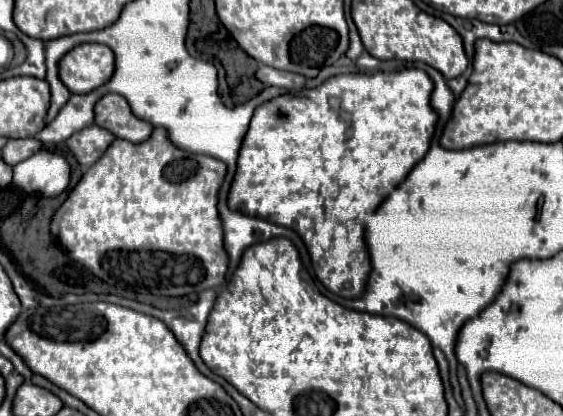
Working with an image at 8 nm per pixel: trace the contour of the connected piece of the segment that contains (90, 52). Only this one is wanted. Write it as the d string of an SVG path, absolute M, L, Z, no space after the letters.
M81 43L59 61L59 79L71 93L89 93L113 73L115 57L107 45Z

